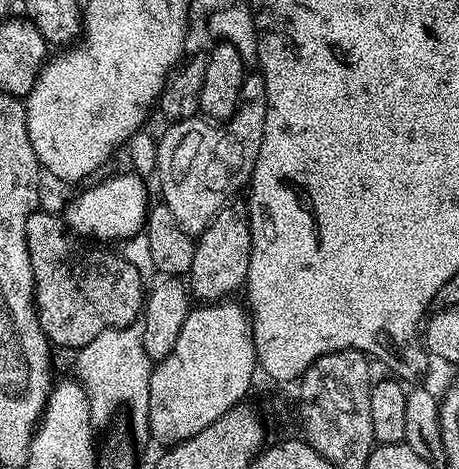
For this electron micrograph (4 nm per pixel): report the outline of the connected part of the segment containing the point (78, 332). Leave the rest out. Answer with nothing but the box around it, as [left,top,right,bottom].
[26,209,146,349]

